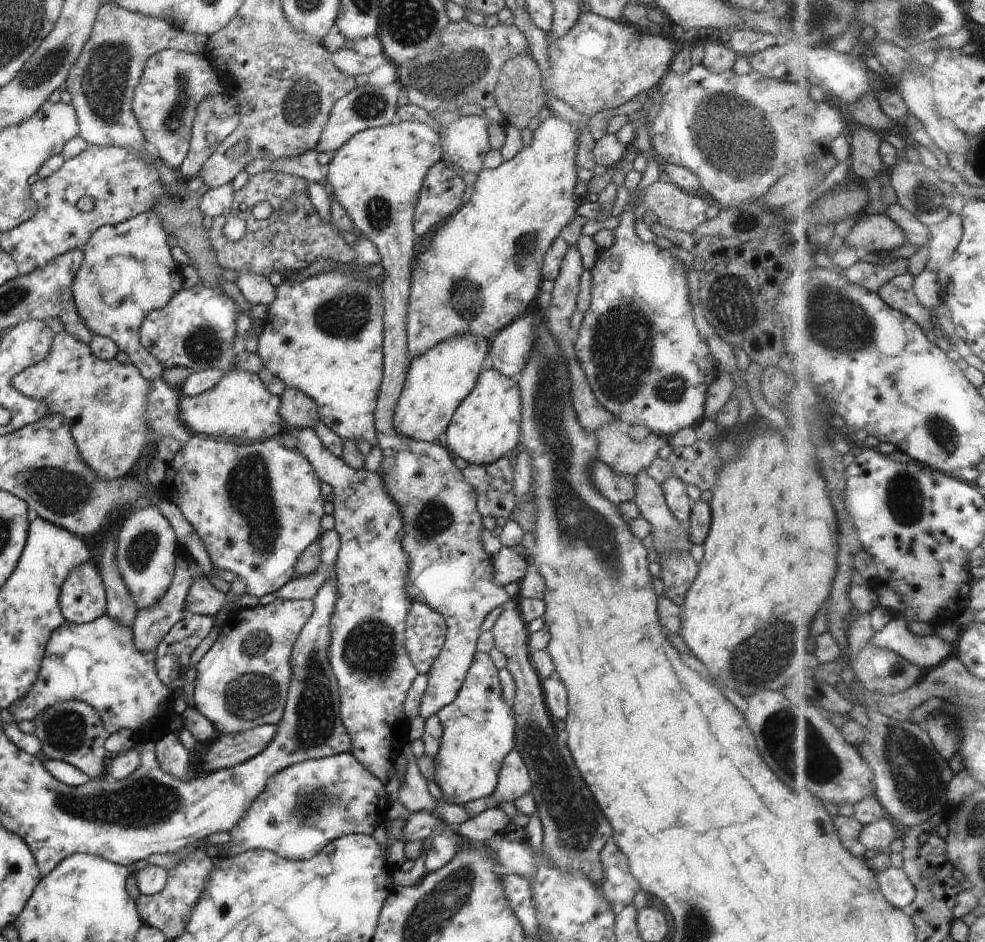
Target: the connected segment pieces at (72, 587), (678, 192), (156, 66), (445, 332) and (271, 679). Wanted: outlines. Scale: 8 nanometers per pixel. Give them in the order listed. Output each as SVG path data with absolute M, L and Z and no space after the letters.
M89 560L66 575L60 587L59 605L65 620L77 625L105 614L107 600L103 580Z
M656 181L643 191L632 194L637 205L643 203L646 210L652 210L658 216L658 224L680 232L692 234L697 226L702 225L708 218L706 210L711 201L706 196L691 195L671 182Z
M164 49L147 61L134 89L133 113L144 138L158 149L160 160L174 170L186 158L191 126L197 106L207 97L225 96L211 60L204 53L192 54L176 49Z
M551 114L550 117L547 120L544 120L542 123L540 123L538 129L533 132L533 142L530 144L530 146L524 146L523 149L514 156L509 161L504 161L500 166L497 166L494 170L492 169L482 169L477 175L473 176L471 179L474 182L474 192L470 198L470 201L463 205L461 209L458 209L451 217L448 217L444 224L440 225L438 228L434 230L434 236L431 241L430 247L427 248L426 252L419 253L415 255L414 258L414 266L412 266L411 270L411 289L409 294L409 307L407 312L407 355L413 359L414 357L422 356L425 352L428 352L431 348L434 348L437 344L440 344L441 342L444 342L447 338L457 337L458 335L472 335L475 337L482 337L483 339L486 339L487 341L490 341L497 332L500 332L502 329L506 328L510 323L514 322L514 319L519 319L522 316L525 316L527 314L528 306L538 298L538 296L541 293L541 268L543 265L543 258L545 257L546 251L550 248L550 245L559 237L560 232L564 230L564 226L572 222L574 219L575 210L577 209L578 205L576 202L576 196L574 195L574 187L576 186L577 180L577 174L576 174L576 168L575 162L577 160L577 152L579 149L579 139L577 138L579 134L580 129L588 129L590 133L590 127L586 127L585 124L588 124L590 122L590 117L587 117L586 115L582 115L579 117L579 122L574 123L573 121L565 121L564 119L561 119L560 117L557 117L554 114Z
M276 599L267 605L238 607L229 614L214 644L195 666L193 705L214 725L218 734L241 733L258 725L276 725L280 722L291 683L291 652L313 610L313 599Z

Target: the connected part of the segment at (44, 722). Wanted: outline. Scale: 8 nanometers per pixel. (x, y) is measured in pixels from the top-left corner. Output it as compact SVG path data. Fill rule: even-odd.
M60 701L32 721L41 742L42 757L64 761L85 772L91 779L107 779L105 764L109 754L105 747L108 732L99 714L84 701Z

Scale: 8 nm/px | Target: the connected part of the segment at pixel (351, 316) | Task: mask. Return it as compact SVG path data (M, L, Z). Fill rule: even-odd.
M358 234L358 241L355 242L352 248L356 253L356 260L350 265L340 265L331 263L330 270L321 274L313 275L299 282L290 281L289 274L286 277L285 282L275 287L276 298L267 306L267 315L264 320L261 321L263 327L262 334L259 334L257 338L257 353L262 359L264 367L269 371L272 371L274 376L277 376L284 382L288 389L298 389L304 394L307 394L317 404L319 420L322 421L332 432L336 432L342 439L354 441L356 439L365 440L369 442L371 446L377 444L377 436L374 433L374 401L375 394L379 392L379 388L383 377L383 298L381 295L381 289L378 286L378 280L371 281L366 276L359 274L356 278L353 277L353 268L356 268L359 264L362 266L372 266L372 264L378 264L381 261L380 253L373 242L370 242L366 237Z

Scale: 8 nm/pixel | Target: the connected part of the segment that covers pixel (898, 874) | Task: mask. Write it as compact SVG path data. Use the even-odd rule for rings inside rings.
M888 867L880 872L881 887L886 892L886 898L896 906L905 909L916 900L917 886L904 868Z

